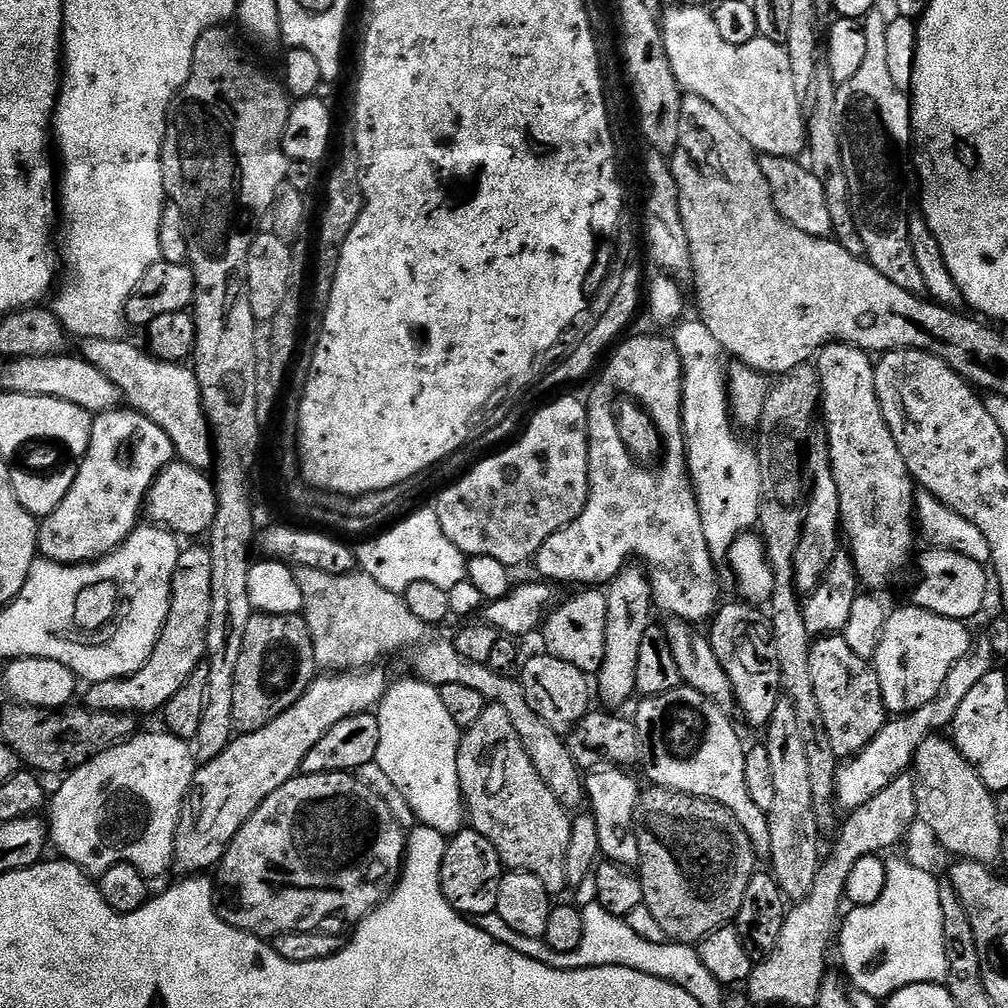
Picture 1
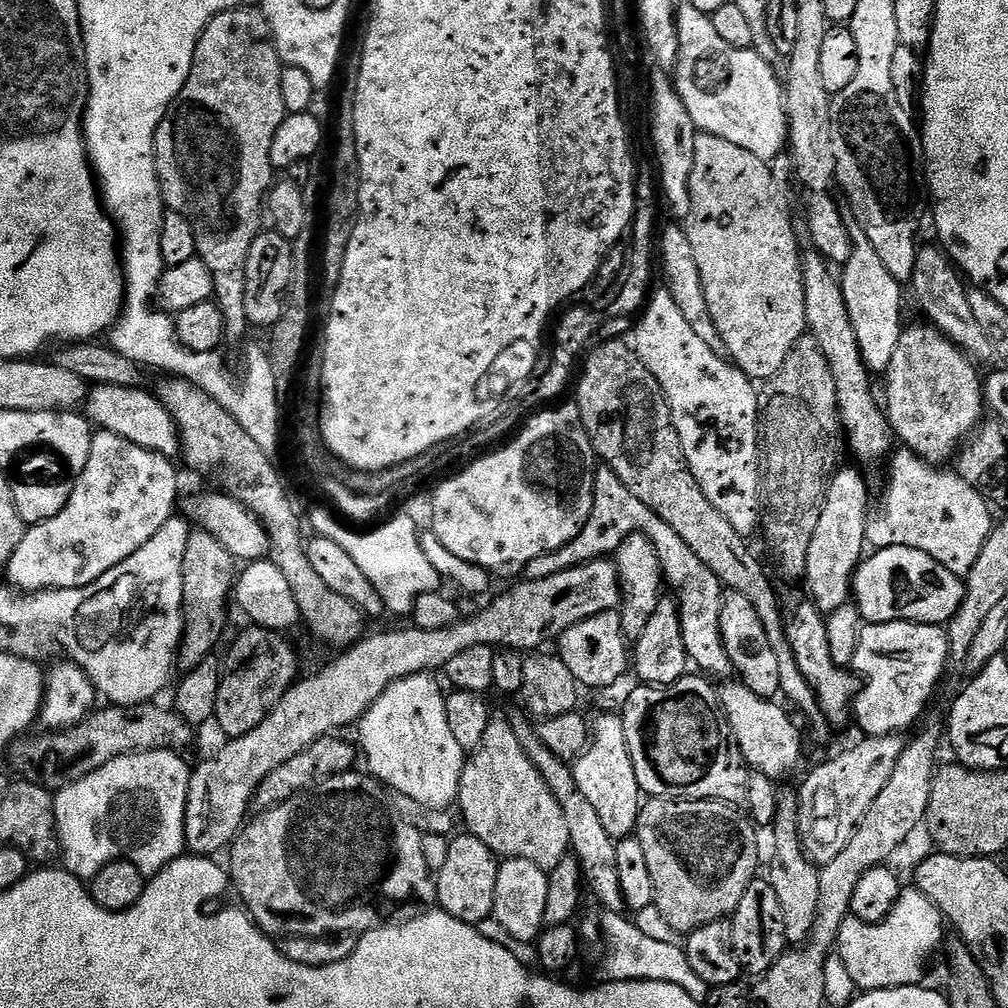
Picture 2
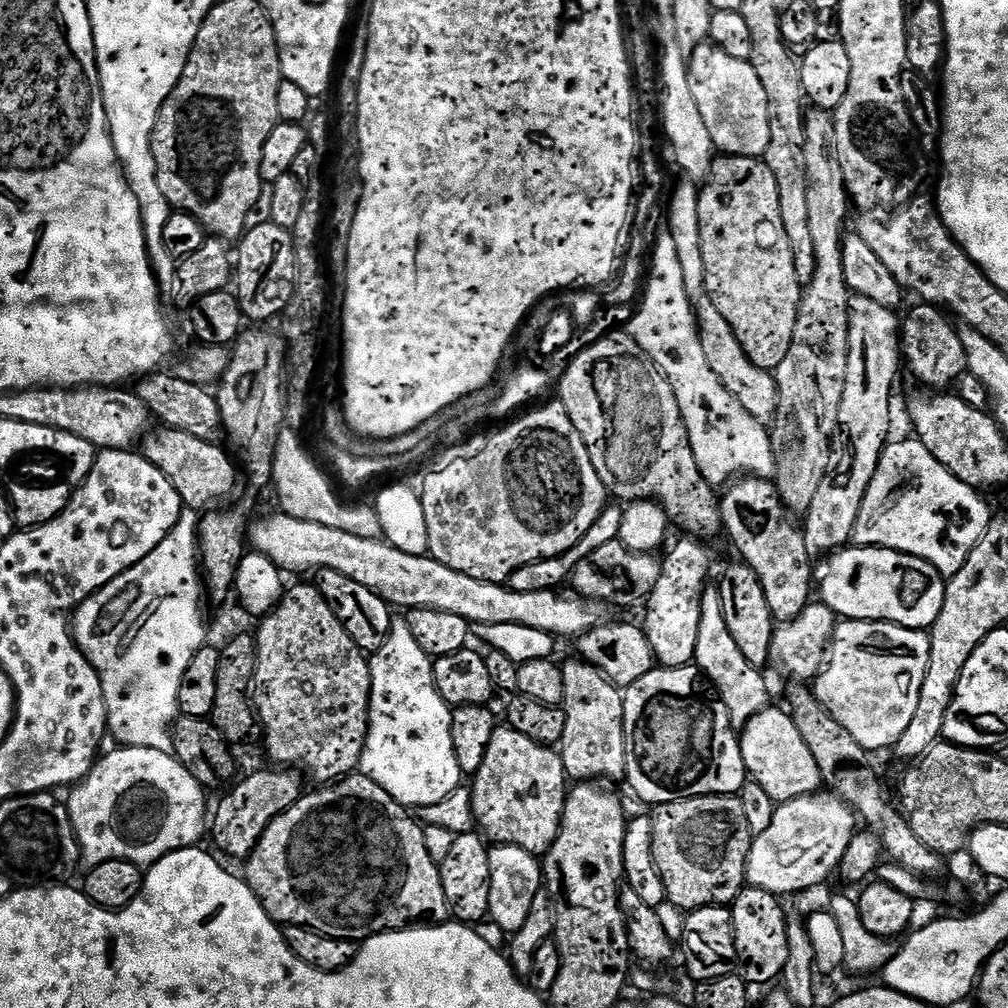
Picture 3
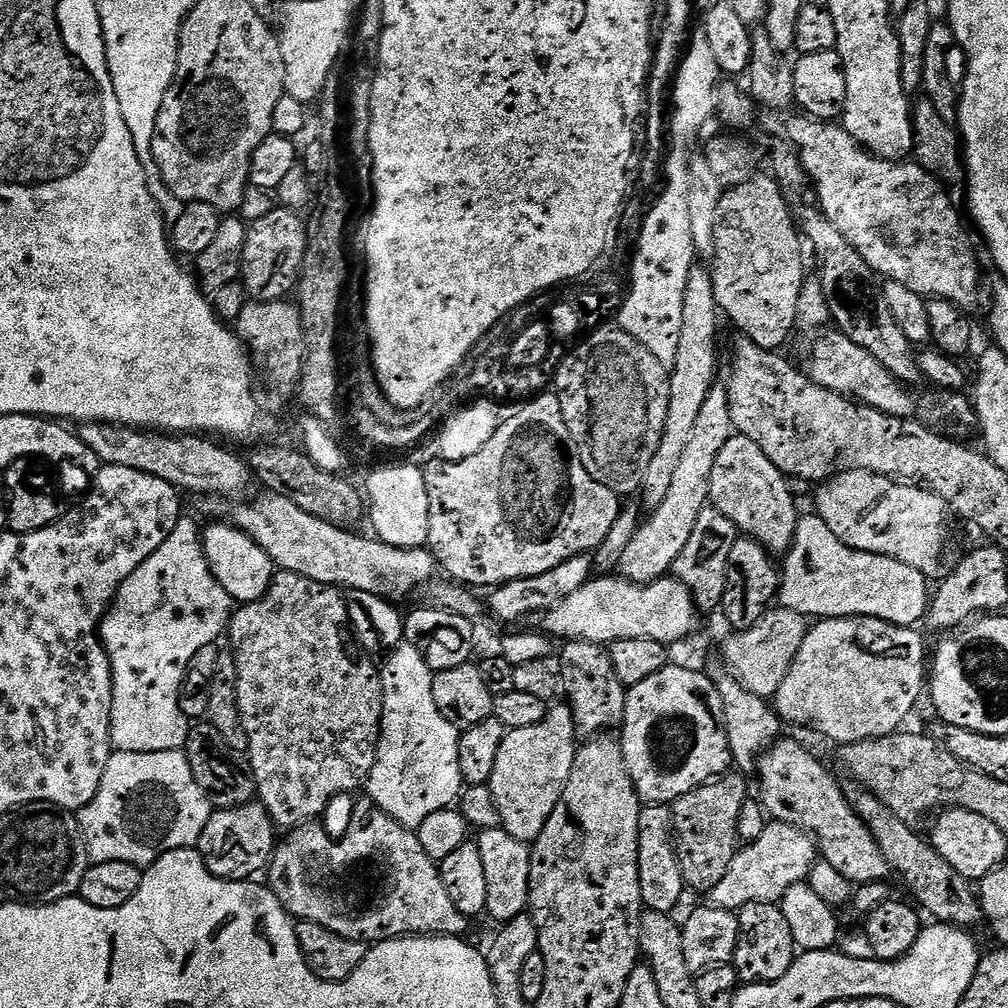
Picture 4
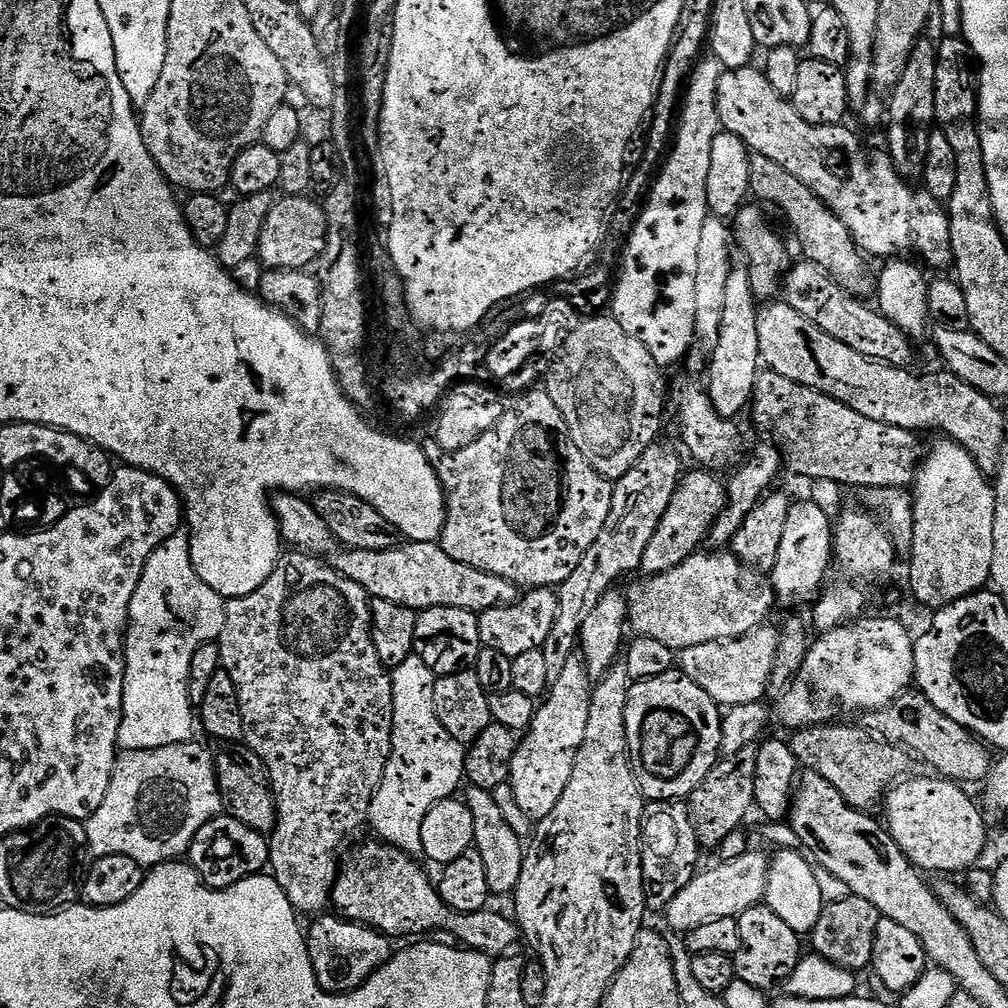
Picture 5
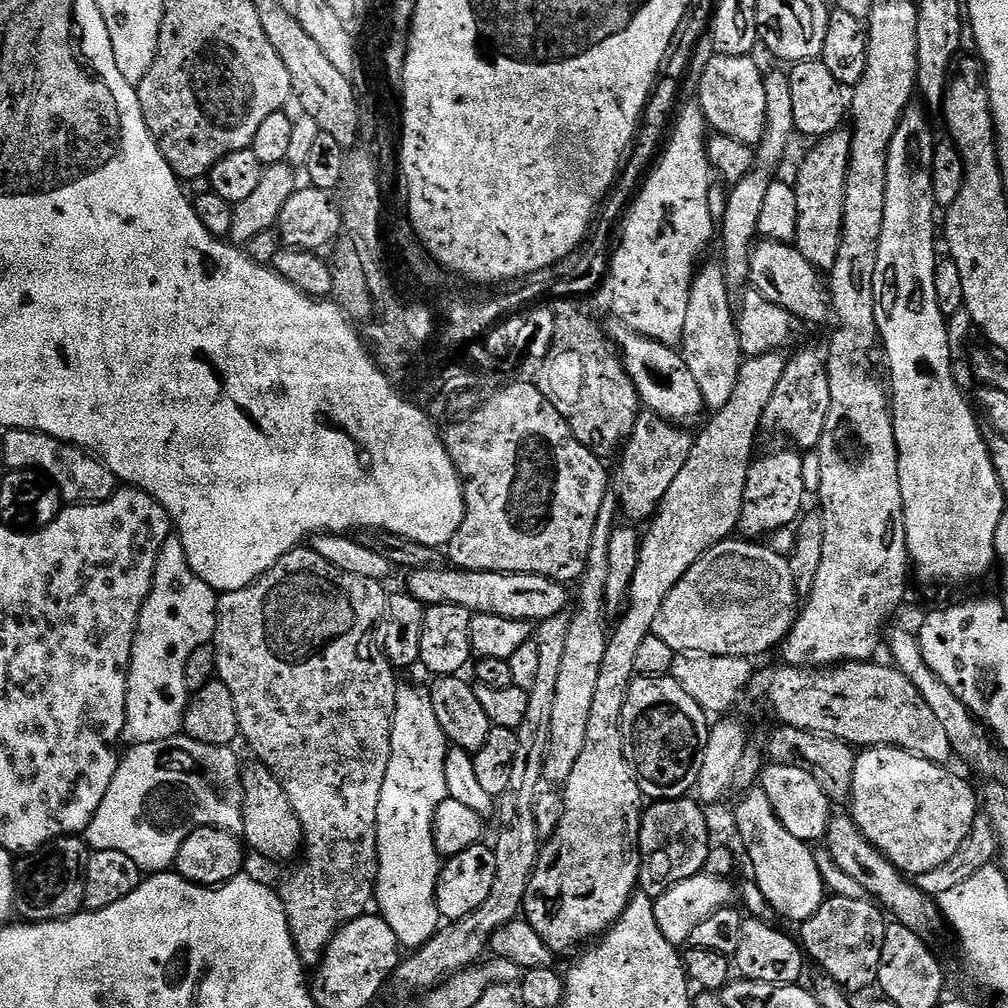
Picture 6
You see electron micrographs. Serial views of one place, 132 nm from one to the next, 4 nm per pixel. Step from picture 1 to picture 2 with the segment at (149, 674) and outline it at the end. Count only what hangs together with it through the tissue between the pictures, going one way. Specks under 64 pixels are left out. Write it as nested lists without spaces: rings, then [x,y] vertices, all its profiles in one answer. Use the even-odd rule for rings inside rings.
[[[205,528],[189,531],[186,538],[186,554],[182,558],[182,590],[184,591],[184,635],[180,637],[178,668],[181,673],[191,670],[202,658],[213,655],[216,632],[224,628],[228,620],[228,600],[233,599],[234,585],[238,579],[236,557],[214,538]]]

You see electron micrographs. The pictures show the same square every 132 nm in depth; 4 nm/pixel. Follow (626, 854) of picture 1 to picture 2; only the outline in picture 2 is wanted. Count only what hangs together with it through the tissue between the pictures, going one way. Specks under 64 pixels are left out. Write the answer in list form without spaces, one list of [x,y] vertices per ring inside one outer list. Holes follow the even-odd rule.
[[[604,712],[590,724],[590,743],[570,764],[574,782],[578,782],[582,794],[594,805],[606,834],[618,841],[635,833],[642,793],[638,786],[638,774],[634,774],[634,762],[626,746],[626,730],[623,715]]]

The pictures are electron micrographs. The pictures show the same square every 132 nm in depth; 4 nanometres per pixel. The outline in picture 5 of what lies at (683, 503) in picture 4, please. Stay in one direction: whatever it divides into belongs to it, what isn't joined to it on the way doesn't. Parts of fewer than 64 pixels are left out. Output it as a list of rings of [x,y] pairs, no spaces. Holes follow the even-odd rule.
[[[733,263],[730,278],[726,282],[725,307],[722,310],[722,327],[718,330],[718,342],[710,350],[706,364],[706,391],[714,410],[724,420],[735,421],[746,412],[752,402],[752,391],[762,371],[758,350],[758,297],[750,286],[748,265]]]

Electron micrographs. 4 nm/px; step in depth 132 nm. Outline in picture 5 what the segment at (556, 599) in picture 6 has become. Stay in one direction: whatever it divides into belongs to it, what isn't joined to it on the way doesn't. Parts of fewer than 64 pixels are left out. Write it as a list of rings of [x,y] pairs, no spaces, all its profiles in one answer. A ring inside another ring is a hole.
[[[430,540],[404,542],[390,550],[340,550],[331,557],[330,563],[340,575],[350,578],[350,582],[358,582],[358,586],[362,586],[362,590],[366,590],[372,600],[385,600],[417,610],[461,608],[479,614],[503,604],[513,604],[518,598],[516,585],[506,582],[506,578],[498,578],[494,574],[474,570],[474,566],[454,562],[454,558],[450,558],[450,554],[446,554],[446,550],[442,550],[439,543]]]

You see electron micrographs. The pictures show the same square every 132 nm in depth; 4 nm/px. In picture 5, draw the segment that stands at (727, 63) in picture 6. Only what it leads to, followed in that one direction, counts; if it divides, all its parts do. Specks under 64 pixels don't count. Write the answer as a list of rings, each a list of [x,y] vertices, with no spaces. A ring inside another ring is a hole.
[[[759,67],[725,70],[718,82],[718,114],[721,129],[737,135],[749,152],[770,158],[770,162],[778,162],[778,166],[782,166],[782,170],[786,170],[789,174],[794,174],[794,178],[798,178],[802,186],[810,186],[816,197],[846,225],[856,243],[869,257],[896,258],[901,254],[911,254],[913,257],[921,256],[916,258],[923,261],[929,269],[953,267],[950,222],[945,205],[925,192],[923,187],[913,186],[905,180],[887,151],[880,150],[874,153],[864,164],[864,144],[848,129],[848,126],[844,124],[818,126],[806,122],[806,118],[802,118],[798,110],[794,110],[792,103],[781,98],[778,90],[770,86],[770,82]]]

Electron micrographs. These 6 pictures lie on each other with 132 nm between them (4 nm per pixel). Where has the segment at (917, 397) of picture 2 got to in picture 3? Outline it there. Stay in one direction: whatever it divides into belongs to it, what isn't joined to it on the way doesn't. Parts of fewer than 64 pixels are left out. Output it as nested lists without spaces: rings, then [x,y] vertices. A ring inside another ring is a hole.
[[[927,302],[917,303],[917,308],[912,308],[902,320],[902,360],[908,368],[925,384],[928,390],[948,390],[955,385],[956,381],[964,375],[968,363],[966,354],[962,346],[962,338],[957,325],[952,325],[953,321],[937,305]]]

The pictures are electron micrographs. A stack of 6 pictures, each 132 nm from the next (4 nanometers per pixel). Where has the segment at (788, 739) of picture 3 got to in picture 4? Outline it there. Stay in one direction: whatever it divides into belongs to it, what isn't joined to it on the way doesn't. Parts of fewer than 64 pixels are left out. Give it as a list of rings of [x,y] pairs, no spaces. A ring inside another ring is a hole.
[[[781,738],[760,758],[758,777],[760,776],[760,793],[758,799],[764,805],[764,811],[773,821],[792,824],[815,838],[815,843],[822,860],[834,866],[842,877],[851,880],[853,885],[878,884],[887,881],[890,869],[882,850],[878,850],[878,842],[870,834],[870,830],[854,814],[844,796],[841,781],[836,781],[826,769],[820,765],[820,760],[808,748],[803,748],[796,740]]]

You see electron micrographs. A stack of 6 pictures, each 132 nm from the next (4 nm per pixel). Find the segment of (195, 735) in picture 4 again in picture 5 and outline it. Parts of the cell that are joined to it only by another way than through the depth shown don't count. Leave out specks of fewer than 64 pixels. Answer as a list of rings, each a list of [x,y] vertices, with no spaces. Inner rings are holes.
[[[220,742],[215,747],[212,761],[216,763],[216,781],[227,815],[254,830],[271,833],[276,825],[276,800],[272,796],[272,785],[268,782],[262,758],[258,758],[258,754],[254,754],[243,742]]]

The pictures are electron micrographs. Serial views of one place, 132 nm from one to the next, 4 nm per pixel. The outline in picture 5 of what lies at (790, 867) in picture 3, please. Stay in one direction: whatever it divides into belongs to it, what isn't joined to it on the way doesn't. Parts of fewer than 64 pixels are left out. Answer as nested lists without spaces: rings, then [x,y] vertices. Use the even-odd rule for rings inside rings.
[[[750,850],[740,858],[721,861],[718,866],[697,873],[664,910],[664,916],[672,928],[670,930],[687,934],[714,918],[738,918],[746,909],[761,903],[766,895],[769,861],[768,856]]]

